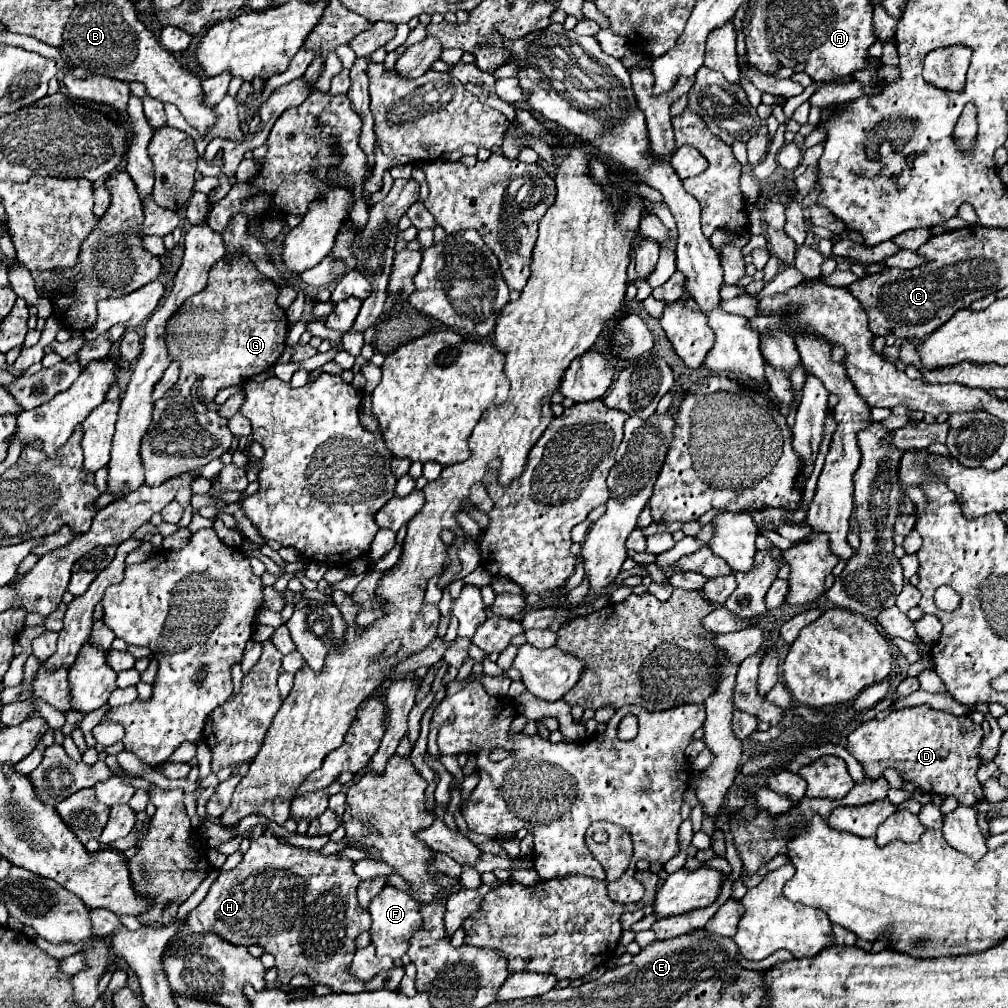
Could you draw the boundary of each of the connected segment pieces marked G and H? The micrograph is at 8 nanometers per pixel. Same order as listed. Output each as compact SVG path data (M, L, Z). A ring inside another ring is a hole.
M232 255L216 261L206 289L190 297L166 327L170 359L180 363L178 385L188 373L196 373L202 377L198 391L212 401L220 389L242 385L252 375L274 367L288 335L288 319L284 309L276 305L276 297L274 281L264 277L248 257Z
M256 825L246 835L250 839L250 849L244 853L244 859L232 871L222 871L220 877L212 883L204 901L190 911L186 929L192 933L210 931L218 933L222 939L234 945L260 945L266 953L276 957L278 977L276 983L288 985L296 973L308 975L312 981L330 987L334 993L360 993L360 991L376 991L376 989L398 989L400 979L404 976L402 967L393 967L378 973L372 981L356 981L350 975L348 967L352 965L352 957L356 951L354 939L370 929L370 913L360 907L356 899L356 887L360 877L354 873L354 861L340 859L336 855L322 855L320 851L294 847L272 833L266 825Z

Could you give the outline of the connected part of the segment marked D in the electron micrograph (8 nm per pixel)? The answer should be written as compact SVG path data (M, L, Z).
M928 705L904 707L892 711L882 721L862 723L848 735L848 751L862 763L864 773L876 779L886 767L904 771L904 779L912 781L918 789L936 795L954 795L958 803L972 807L984 799L982 785L976 779L980 759L976 749L982 741L982 727L976 725L968 715L952 715L936 711Z

